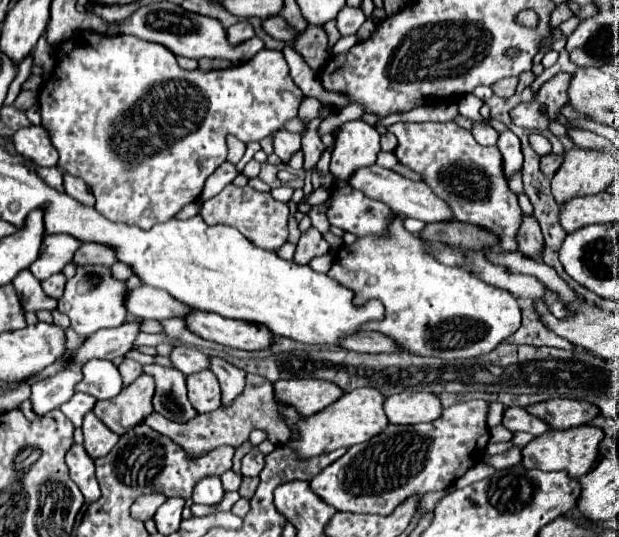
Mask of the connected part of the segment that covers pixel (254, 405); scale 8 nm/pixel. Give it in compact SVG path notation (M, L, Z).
M247 373L245 377L245 389L239 397L233 399L231 405L221 405L219 409L215 409L213 413L197 413L191 421L187 423L175 423L167 417L163 417L161 413L151 413L145 423L149 427L153 427L157 433L167 435L169 439L173 439L177 445L181 445L191 457L203 455L205 451L211 451L213 447L219 445L231 445L231 447L239 447L241 443L245 443L249 439L249 433L253 429L265 429L269 435L269 441L273 441L275 445L285 445L291 437L291 429L287 427L281 411L279 411L279 403L273 399L273 385L271 381L267 381L261 375L253 375Z

